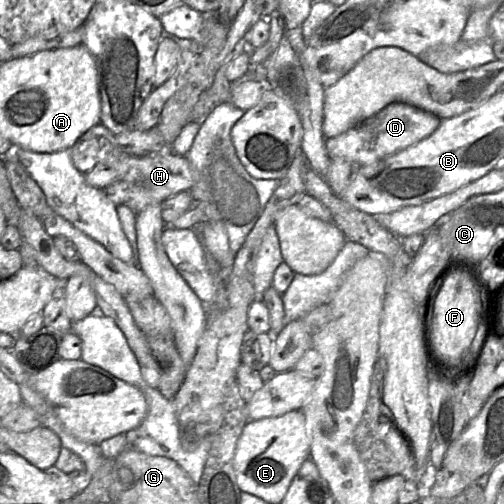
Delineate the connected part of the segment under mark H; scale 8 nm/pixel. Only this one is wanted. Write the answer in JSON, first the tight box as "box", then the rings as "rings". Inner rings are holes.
{"box":[70,123,193,214],"rings":[[[101,123],[86,131],[70,148],[70,154],[73,165],[82,173],[99,163],[113,167],[119,179],[129,186],[129,198],[125,205],[136,214],[148,205],[162,204],[169,197],[189,191],[193,186],[192,169],[186,156],[177,155],[170,146],[144,156],[130,155],[119,148],[115,134]]]}

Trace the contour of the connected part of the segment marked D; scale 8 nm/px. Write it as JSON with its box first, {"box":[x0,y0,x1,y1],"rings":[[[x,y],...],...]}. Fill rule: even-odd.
{"box":[325,102,441,165],"rings":[[[394,102],[348,131],[326,139],[325,147],[330,160],[342,158],[355,165],[368,165],[430,136],[440,126],[441,121],[432,113],[406,103]]]}

